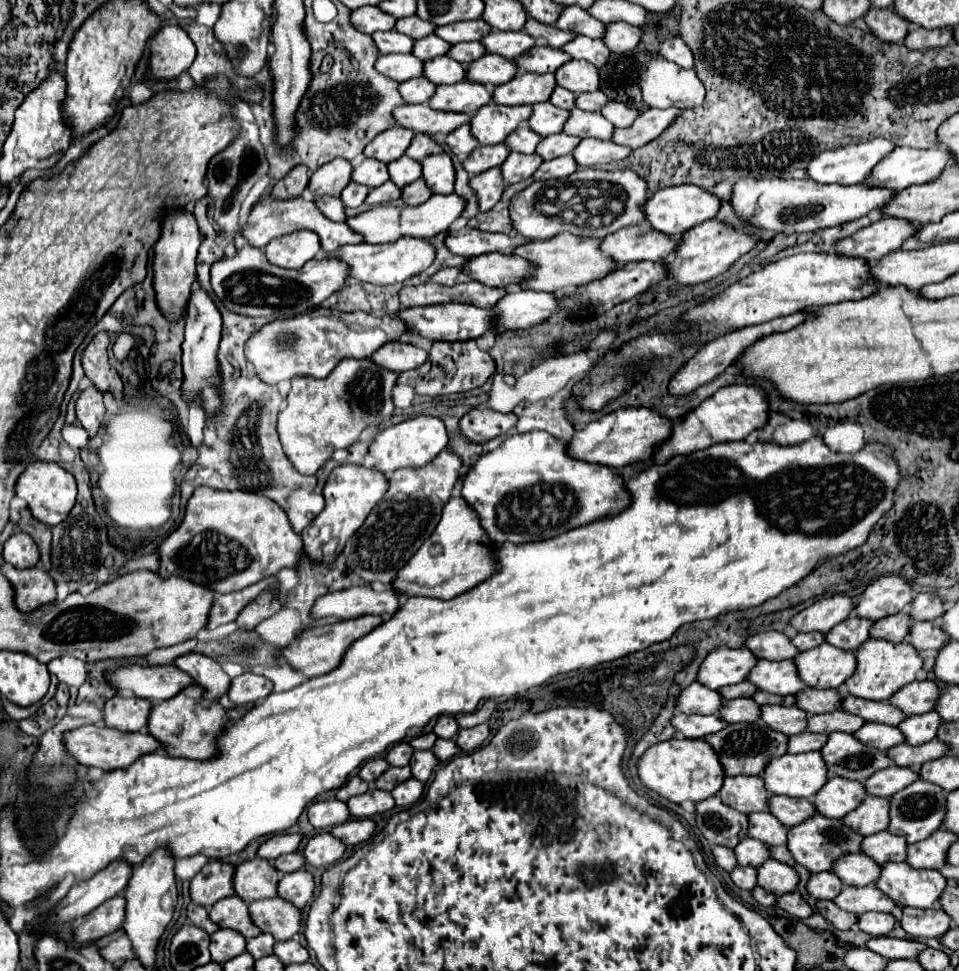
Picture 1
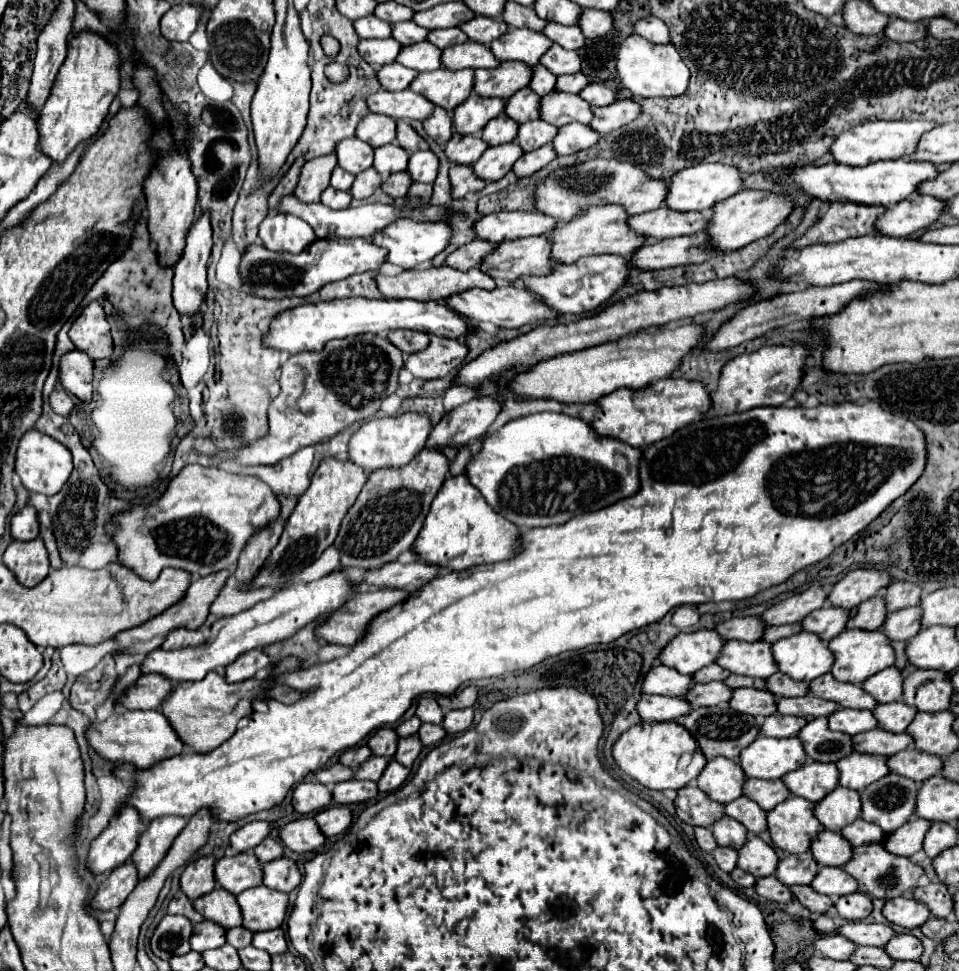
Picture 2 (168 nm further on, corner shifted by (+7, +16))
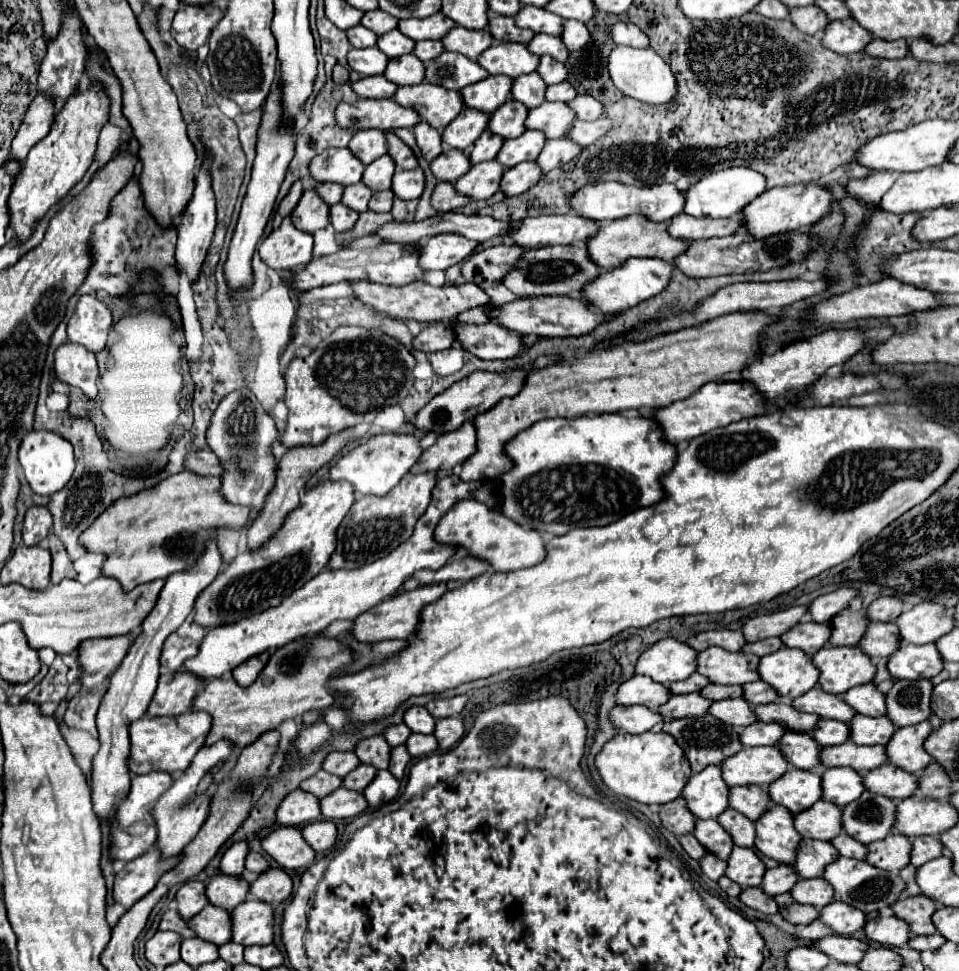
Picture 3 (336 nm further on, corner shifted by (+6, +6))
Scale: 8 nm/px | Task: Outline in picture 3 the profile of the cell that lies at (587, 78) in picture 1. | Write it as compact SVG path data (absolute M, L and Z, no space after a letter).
M541 56L541 64L537 72L547 84L559 84L567 80L567 66L551 56Z

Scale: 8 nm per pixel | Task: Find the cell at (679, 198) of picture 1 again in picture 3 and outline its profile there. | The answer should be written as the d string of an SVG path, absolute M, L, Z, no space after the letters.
M727 168L721 172L713 172L685 192L685 214L695 218L701 216L729 218L733 214L739 214L739 210L753 198L757 198L763 190L765 190L765 178L761 178L761 174L749 168Z

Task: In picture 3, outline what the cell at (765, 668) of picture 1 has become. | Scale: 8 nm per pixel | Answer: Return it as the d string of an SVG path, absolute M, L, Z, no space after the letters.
M709 648L699 652L697 666L697 672L707 676L713 684L747 684L761 680L757 672L759 656L755 654Z

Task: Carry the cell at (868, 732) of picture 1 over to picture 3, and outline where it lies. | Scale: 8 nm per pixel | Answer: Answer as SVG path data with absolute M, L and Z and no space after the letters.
M821 718L815 726L813 738L817 738L817 742L821 742L821 746L837 746L851 738L851 728L845 722Z

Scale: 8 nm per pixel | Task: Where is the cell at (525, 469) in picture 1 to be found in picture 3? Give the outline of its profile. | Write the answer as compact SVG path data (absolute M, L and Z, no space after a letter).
M619 414L581 416L581 418L551 418L539 420L531 428L519 432L505 446L505 456L511 458L511 470L501 474L501 508L499 512L527 530L563 536L579 526L607 526L631 510L651 506L663 498L661 476L671 470L677 448L661 440L659 426L643 416L623 418Z

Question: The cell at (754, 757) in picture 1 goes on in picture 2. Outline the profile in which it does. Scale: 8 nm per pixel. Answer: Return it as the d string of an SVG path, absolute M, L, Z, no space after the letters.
M718 704L712 708L692 708L692 712L688 712L688 716L680 716L676 718L678 724L682 724L698 742L702 754L706 760L712 760L716 756L724 756L724 758L732 758L736 760L738 754L756 740L758 736L758 720L746 714L738 714L736 710L732 710L728 704Z

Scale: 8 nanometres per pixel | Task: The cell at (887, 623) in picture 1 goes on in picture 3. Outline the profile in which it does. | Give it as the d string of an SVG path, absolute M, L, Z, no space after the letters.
M843 610L843 614L837 614L831 622L833 634L829 642L833 646L857 646L859 640L865 636L865 630L869 626L869 618L865 612L855 610Z

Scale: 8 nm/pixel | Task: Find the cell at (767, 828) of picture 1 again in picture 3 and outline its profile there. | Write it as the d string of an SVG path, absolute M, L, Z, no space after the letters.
M729 808L719 816L719 824L731 834L733 842L737 846L745 846L745 848L753 848L755 846L755 824L745 818L741 812Z

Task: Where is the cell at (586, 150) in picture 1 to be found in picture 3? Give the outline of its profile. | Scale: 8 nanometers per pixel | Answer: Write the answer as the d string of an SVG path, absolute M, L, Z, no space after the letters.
M569 138L547 140L545 148L541 150L541 156L537 158L537 164L541 166L543 172L549 172L549 170L565 166L567 162L577 158L577 154L581 154L581 150L583 150L583 146Z

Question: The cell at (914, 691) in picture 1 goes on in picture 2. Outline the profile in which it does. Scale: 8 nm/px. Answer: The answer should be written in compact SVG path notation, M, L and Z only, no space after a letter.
M892 666L892 668L878 672L876 676L870 676L868 680L864 680L862 690L866 690L878 704L886 704L886 702L900 700L902 682L904 682L902 670Z

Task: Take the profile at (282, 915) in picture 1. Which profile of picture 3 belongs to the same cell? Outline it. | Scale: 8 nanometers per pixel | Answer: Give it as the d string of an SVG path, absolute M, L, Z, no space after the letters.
M245 900L231 912L231 922L233 922L233 942L241 942L243 946L253 946L253 944L269 944L273 942L275 930L273 930L273 906L269 902L261 900Z

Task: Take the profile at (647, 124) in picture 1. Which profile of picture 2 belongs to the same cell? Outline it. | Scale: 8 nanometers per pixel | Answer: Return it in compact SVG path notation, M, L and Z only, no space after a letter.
M616 100L610 106L594 108L594 118L588 126L594 128L598 134L608 134L632 122L640 114L640 106L634 100Z

